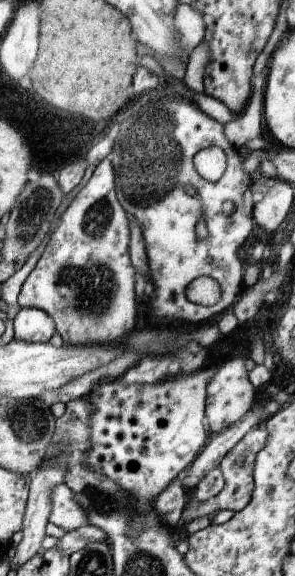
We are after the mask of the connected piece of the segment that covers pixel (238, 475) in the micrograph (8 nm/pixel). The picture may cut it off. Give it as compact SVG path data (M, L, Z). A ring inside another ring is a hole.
M264 423L259 424L255 429L249 430L249 433L233 446L233 449L223 457L223 461L219 464L222 477L225 481L225 487L215 495L215 499L209 499L205 503L201 503L199 507L199 515L212 516L218 511L231 509L233 512L241 511L251 501L254 490L254 465L256 455L265 447L268 433Z

